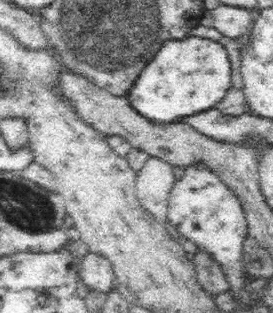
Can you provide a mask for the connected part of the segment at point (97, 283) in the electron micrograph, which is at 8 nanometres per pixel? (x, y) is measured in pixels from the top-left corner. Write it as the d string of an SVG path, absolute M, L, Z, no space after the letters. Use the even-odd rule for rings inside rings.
M86 252L84 257L76 259L79 278L93 293L108 292L115 287L116 277L109 259L102 255Z

